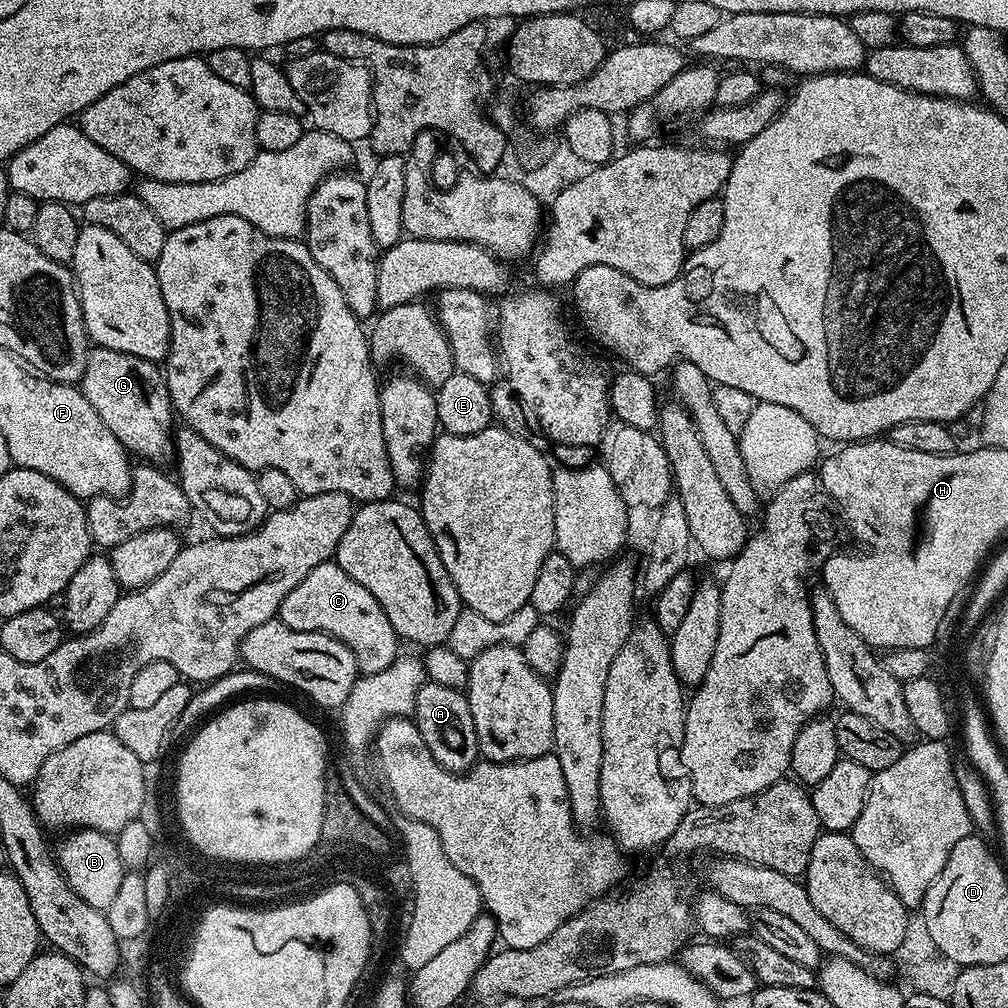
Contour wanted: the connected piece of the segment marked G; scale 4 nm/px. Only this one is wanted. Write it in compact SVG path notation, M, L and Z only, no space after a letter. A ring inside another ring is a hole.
M96 346L88 353L88 365L78 387L86 398L86 402L90 402L90 406L94 406L94 410L98 410L98 418L102 418L102 422L106 422L110 434L114 434L114 438L118 438L118 442L124 447L125 452L133 457L140 456L136 458L150 464L168 466L176 459L174 428L168 425L171 420L174 420L174 412L170 407L165 377L162 375L161 369L159 372L156 368L159 367L153 361Z

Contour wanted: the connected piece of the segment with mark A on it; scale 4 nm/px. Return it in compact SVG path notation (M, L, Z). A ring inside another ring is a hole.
M426 682L416 695L414 723L418 734L422 734L422 742L426 742L426 750L448 772L467 772L477 763L480 747L476 741L474 718L470 718L468 697L461 689L451 688Z

